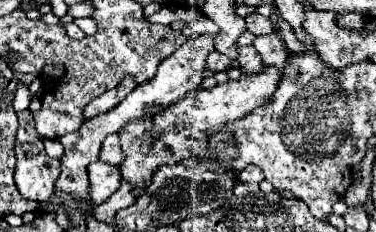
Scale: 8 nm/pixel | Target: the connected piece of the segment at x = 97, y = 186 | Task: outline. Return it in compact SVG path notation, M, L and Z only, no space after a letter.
M93 162L89 166L89 182L91 182L91 190L89 190L89 198L91 202L97 206L101 202L105 202L117 188L119 188L119 172L115 166L107 164L107 162Z

